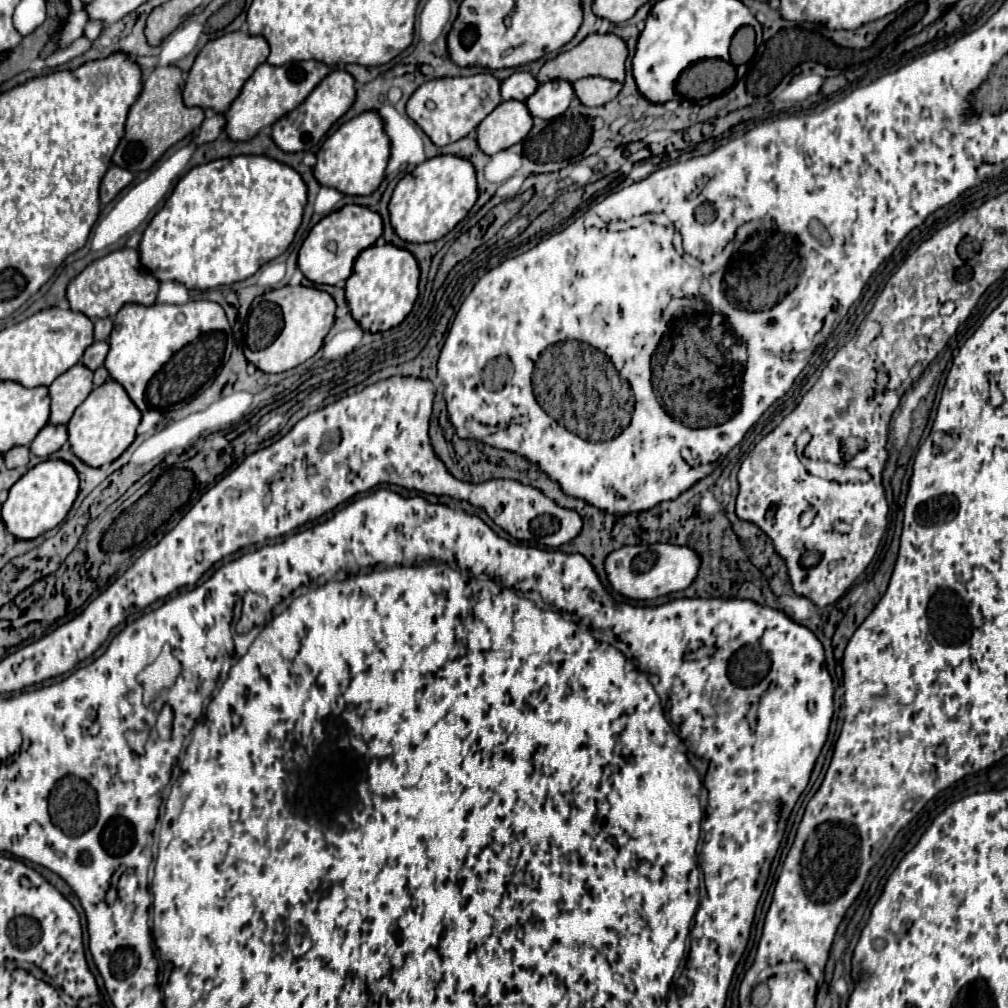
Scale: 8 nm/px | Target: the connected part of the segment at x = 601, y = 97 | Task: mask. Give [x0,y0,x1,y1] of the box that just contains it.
[572,78,622,108]

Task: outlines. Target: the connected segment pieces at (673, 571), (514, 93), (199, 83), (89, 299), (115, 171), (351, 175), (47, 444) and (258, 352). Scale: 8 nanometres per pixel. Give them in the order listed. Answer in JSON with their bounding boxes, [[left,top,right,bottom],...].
[[604,544,700,600],[500,72,538,102],[184,32,268,112],[66,248,158,318],[100,164,132,204],[314,112,390,196],[30,424,68,458],[244,286,336,374]]

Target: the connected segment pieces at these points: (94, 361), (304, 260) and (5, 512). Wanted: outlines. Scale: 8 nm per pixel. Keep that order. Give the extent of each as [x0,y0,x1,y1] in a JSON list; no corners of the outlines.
[[80,342,108,370],[298,206,382,286],[2,460,78,540]]

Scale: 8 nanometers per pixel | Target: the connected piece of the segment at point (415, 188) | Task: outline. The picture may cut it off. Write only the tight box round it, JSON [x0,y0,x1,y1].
[388,156,478,242]

